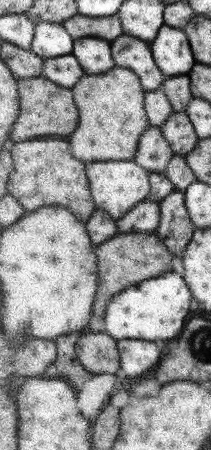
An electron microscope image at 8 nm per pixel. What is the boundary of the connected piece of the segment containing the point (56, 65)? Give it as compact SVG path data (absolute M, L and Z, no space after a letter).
M72 54L44 60L42 76L52 80L59 87L71 87L72 89L84 74L83 68Z

